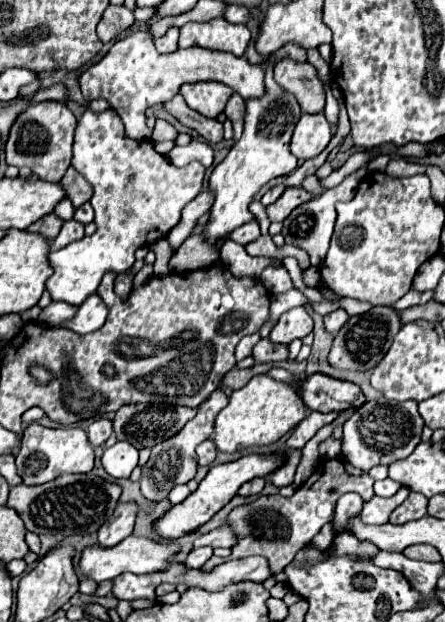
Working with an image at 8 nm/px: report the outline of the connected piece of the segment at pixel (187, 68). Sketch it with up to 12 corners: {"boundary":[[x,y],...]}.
{"boundary":[[147,31],[117,39],[79,75],[129,137],[151,139],[145,111],[181,85],[265,93],[263,65],[201,47],[159,55]]}

